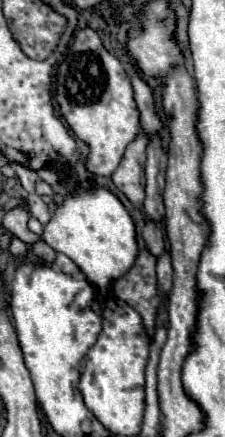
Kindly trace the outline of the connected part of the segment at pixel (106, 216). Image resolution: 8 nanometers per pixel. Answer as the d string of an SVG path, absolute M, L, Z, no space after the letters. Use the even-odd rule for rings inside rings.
M102 186L74 190L64 196L62 204L54 210L50 222L44 226L44 242L56 252L66 254L86 274L86 278L100 290L108 292L112 280L120 278L132 268L138 254L136 228L124 204Z

